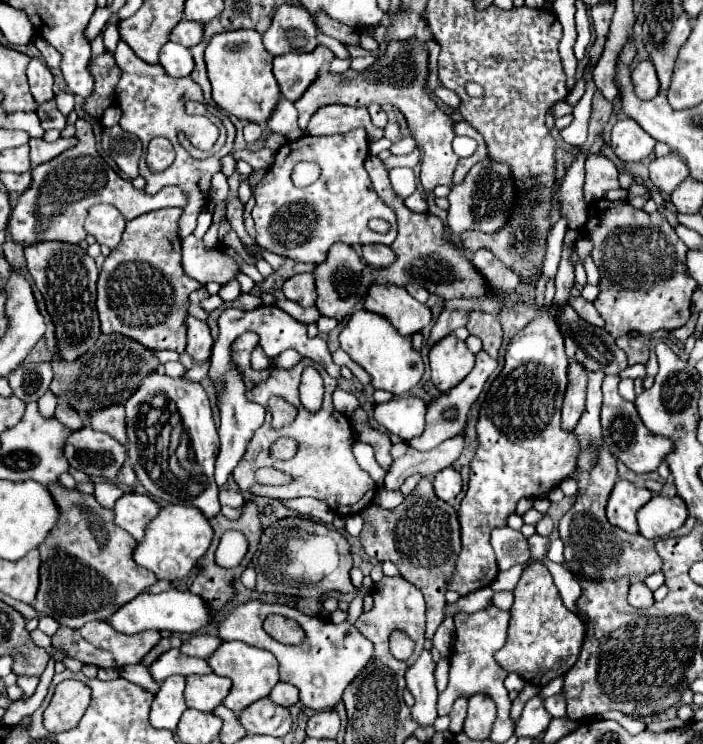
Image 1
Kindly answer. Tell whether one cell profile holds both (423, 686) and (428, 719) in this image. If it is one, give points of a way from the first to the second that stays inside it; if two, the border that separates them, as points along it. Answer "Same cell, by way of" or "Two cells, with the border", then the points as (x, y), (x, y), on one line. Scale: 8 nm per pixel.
Same cell, by way of (429, 703)

